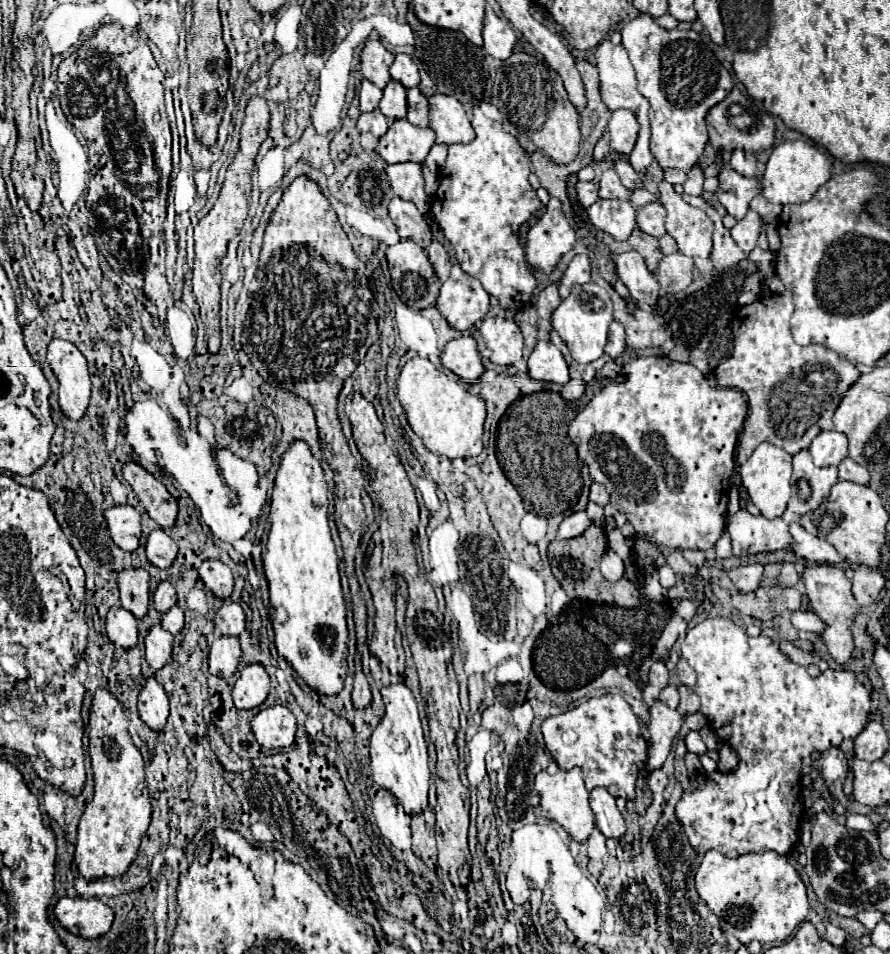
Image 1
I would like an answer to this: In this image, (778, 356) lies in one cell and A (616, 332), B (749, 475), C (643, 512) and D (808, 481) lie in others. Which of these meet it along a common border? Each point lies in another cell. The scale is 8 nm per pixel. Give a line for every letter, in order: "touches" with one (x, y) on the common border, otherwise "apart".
A: apart
B: touches (771, 444)
C: touches (745, 417)
D: touches (801, 450)

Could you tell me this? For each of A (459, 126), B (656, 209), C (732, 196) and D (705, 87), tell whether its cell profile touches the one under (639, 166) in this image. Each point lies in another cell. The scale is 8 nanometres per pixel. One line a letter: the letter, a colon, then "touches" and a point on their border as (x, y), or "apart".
A: apart
B: apart
C: apart
D: touches (649, 144)

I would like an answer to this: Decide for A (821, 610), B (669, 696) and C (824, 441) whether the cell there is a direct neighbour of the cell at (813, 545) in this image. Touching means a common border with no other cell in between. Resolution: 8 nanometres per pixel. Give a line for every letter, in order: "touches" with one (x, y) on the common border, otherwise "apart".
A: touches (825, 563)
B: apart
C: apart

